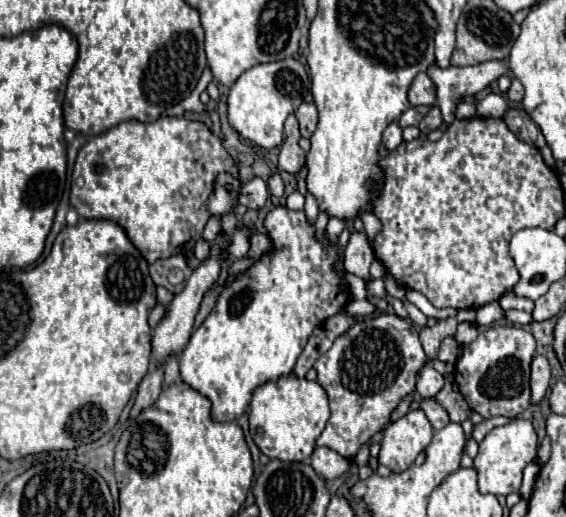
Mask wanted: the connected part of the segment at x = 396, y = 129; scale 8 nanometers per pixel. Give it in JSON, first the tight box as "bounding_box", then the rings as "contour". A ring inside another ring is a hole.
{"bounding_box":[382,121,402,151],"contour":[[[392,121],[392,123],[386,127],[382,143],[384,143],[384,147],[386,147],[388,151],[396,149],[396,147],[402,143],[402,127],[398,125],[398,121]]]}

